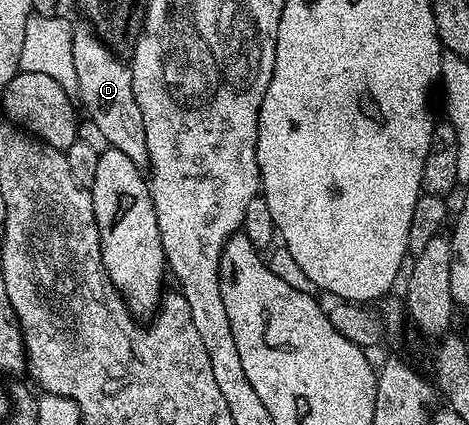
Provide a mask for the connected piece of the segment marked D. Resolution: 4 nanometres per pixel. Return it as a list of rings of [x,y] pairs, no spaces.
[[[77,25],[77,26],[73,27],[73,60],[75,61],[75,73],[77,74],[77,86],[75,88],[75,91],[76,91],[76,94],[77,93],[81,94],[81,103],[82,104],[80,103],[80,106],[83,108],[83,111],[84,111],[83,106],[85,106],[85,111],[87,114],[89,114],[90,121],[93,122],[95,126],[97,126],[98,133],[101,134],[102,137],[106,139],[104,142],[106,144],[108,144],[108,146],[114,147],[115,149],[119,149],[119,153],[127,153],[127,157],[131,157],[131,161],[135,161],[135,165],[137,167],[144,168],[146,166],[146,164],[148,164],[149,154],[147,153],[147,133],[143,129],[143,113],[139,113],[139,101],[135,101],[135,89],[133,88],[133,73],[132,73],[130,64],[128,62],[126,62],[126,60],[124,63],[124,61],[121,60],[120,57],[117,55],[120,55],[120,54],[118,54],[118,52],[116,50],[114,50],[114,48],[110,47],[108,43],[103,42],[101,39],[101,36],[96,34],[92,27],[90,27],[88,25],[82,25],[82,27],[79,27],[79,25]]]

